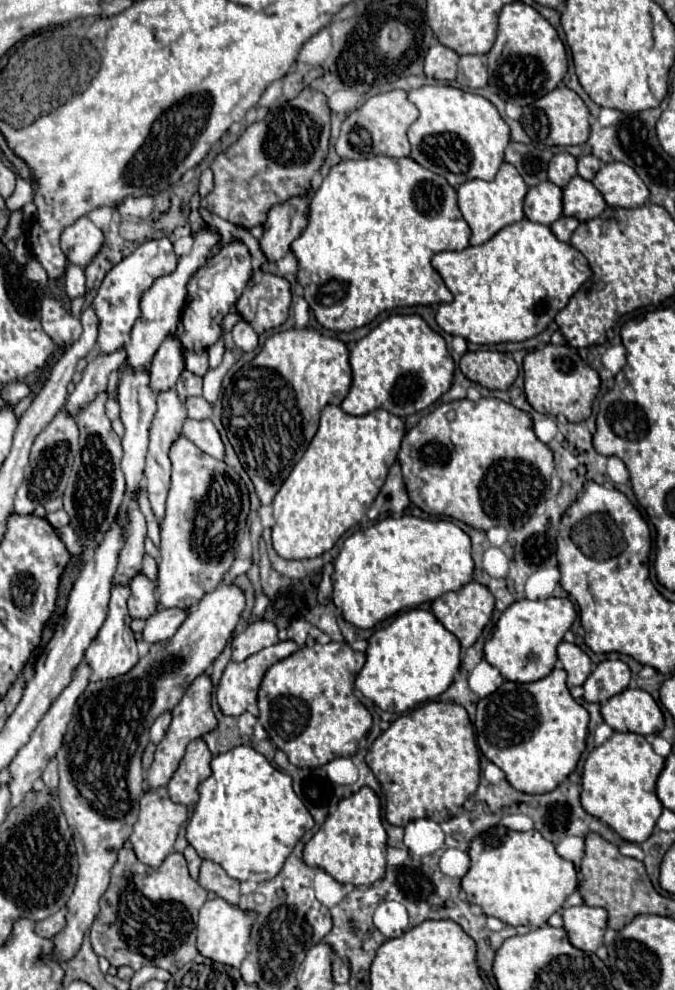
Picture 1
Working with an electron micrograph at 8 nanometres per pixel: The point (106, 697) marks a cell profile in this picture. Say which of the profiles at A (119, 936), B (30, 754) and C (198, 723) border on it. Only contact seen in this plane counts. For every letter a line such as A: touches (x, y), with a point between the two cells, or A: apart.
A: touches (105, 890)
B: touches (71, 719)
C: touches (185, 690)

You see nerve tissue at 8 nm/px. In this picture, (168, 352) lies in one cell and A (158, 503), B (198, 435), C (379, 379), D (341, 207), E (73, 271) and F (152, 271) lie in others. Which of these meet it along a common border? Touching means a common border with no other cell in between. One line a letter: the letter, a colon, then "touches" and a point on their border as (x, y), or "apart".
A: touches (165, 390)
B: apart
C: apart
D: apart
E: apart
F: apart

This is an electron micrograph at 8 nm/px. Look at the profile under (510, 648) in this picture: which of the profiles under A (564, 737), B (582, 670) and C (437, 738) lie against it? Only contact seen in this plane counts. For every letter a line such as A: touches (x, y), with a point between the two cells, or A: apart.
A: touches (533, 681)
B: touches (556, 652)
C: apart

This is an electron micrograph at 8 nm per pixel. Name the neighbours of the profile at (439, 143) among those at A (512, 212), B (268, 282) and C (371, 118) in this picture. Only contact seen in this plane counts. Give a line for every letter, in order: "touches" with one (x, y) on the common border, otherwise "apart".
A: touches (482, 178)
B: apart
C: touches (412, 122)

